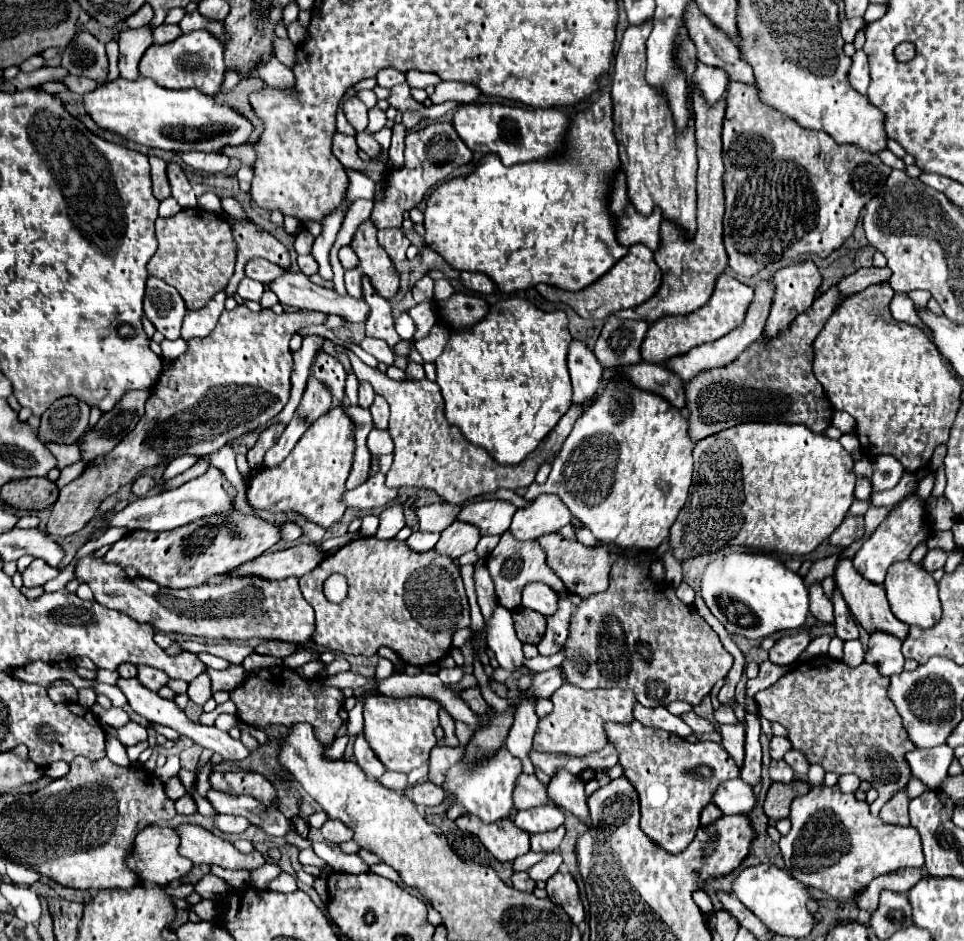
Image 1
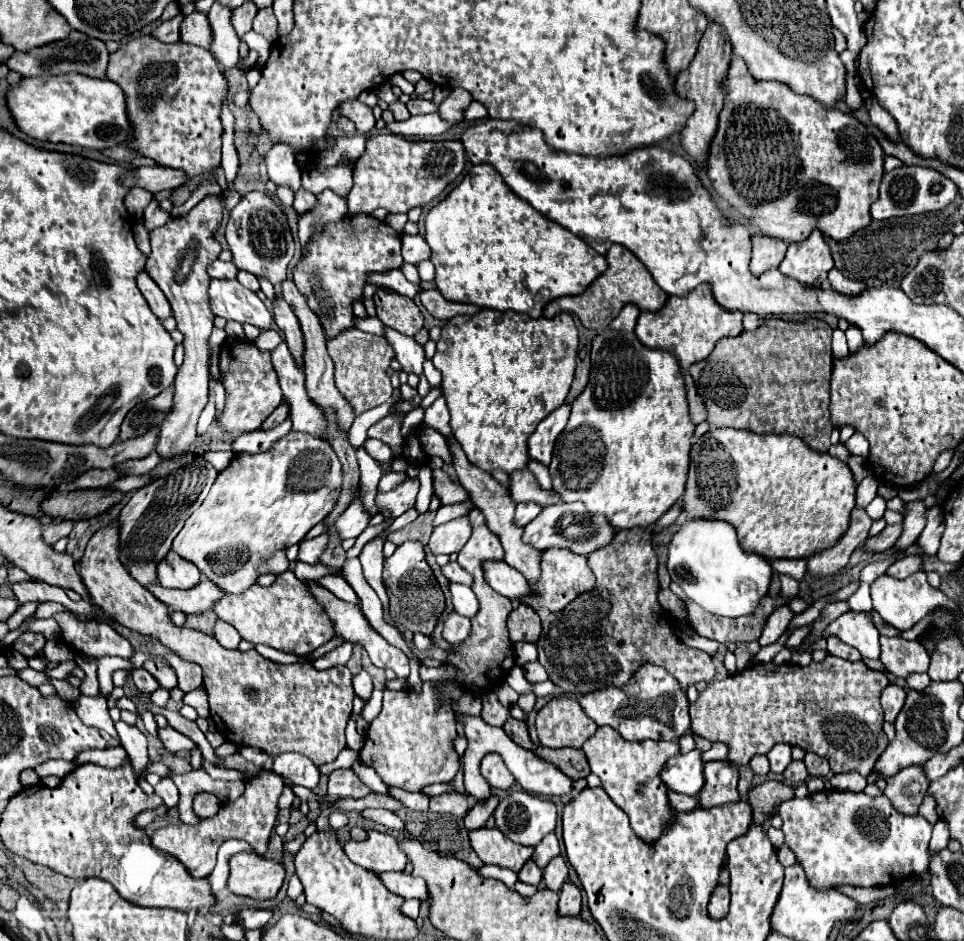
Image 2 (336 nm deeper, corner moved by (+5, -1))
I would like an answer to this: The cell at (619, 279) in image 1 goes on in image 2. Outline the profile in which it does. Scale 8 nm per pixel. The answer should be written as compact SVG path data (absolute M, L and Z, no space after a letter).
M612 244L612 248L606 254L606 260L610 264L608 270L604 274L600 274L588 286L588 290L584 294L564 296L564 298L556 298L556 300L548 302L544 308L544 316L552 318L554 314L564 312L564 310L574 312L580 318L584 328L602 332L610 324L610 314L612 314L612 318L616 318L624 304L636 304L640 310L648 310L648 312L656 312L666 304L668 294L654 282L652 274L646 270L646 266L628 248L624 248L620 244Z

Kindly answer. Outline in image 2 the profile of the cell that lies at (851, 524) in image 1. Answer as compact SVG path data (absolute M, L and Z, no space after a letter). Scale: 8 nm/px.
M886 526L880 534L870 536L864 542L864 550L866 552L886 552L896 544L896 540L900 538L900 532L902 532L902 526Z

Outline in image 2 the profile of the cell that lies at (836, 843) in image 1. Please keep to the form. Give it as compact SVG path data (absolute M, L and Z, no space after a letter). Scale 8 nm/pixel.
M822 790L808 794L806 798L792 798L780 804L778 814L782 816L782 832L788 848L796 854L796 862L804 868L808 882L816 890L832 890L838 886L894 886L908 878L922 876L928 870L928 842L932 824L916 814L904 816L896 812L886 796L870 798L864 792L838 792Z

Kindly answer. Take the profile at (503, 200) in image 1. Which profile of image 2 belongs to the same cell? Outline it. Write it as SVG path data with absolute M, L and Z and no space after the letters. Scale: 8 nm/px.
M488 164L472 166L464 180L428 212L424 238L432 248L430 262L436 266L434 282L444 298L500 312L514 310L532 318L540 318L542 308L554 298L582 294L608 268L602 254L568 232L568 228L536 212L526 200L520 200Z

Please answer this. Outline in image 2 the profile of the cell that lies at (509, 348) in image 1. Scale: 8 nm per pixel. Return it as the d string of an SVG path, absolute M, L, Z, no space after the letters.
M480 310L476 316L456 316L446 322L436 342L434 366L442 372L442 394L450 408L450 426L468 460L486 470L516 472L528 464L528 438L536 426L558 408L570 390L578 350L578 330L568 312L554 318L531 318L528 314Z

